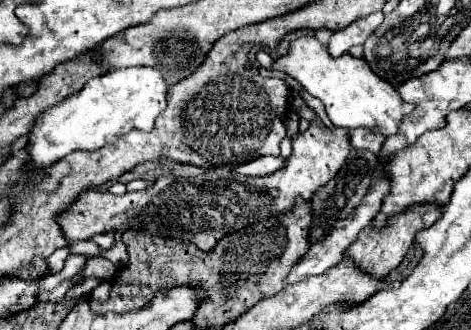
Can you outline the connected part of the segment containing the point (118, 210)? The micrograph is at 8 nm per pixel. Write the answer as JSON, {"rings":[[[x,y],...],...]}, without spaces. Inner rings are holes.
{"rings":[[[311,121],[305,133],[293,137],[293,153],[285,165],[267,177],[245,177],[235,171],[209,169],[197,177],[161,177],[149,189],[137,193],[125,193],[121,197],[87,189],[81,193],[65,213],[57,219],[65,239],[69,243],[91,239],[97,233],[127,229],[145,229],[147,233],[161,237],[175,237],[193,241],[201,251],[211,251],[217,241],[233,231],[245,229],[257,221],[273,215],[281,215],[293,209],[295,197],[311,199],[311,195],[325,185],[347,161],[351,151],[349,129],[327,127]],[[205,211],[211,213],[205,217]]]}

